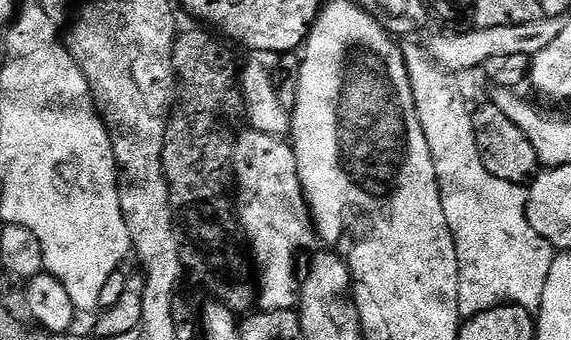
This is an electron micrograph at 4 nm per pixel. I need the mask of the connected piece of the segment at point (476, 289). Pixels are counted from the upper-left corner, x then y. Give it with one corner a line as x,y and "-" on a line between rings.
408,39
400,45
410,75
410,87
414,91
414,103
426,143
436,172
436,182
440,188
442,211
446,211
446,223
452,232
454,247
458,255
458,307
461,318
477,317
495,305
521,305
529,311
539,310
542,291
550,275
554,250
552,244
528,222
528,189
523,184
507,182
495,178
486,171
476,142
475,127
472,122
473,110
464,102
464,93
455,76
432,61
429,50
418,42

